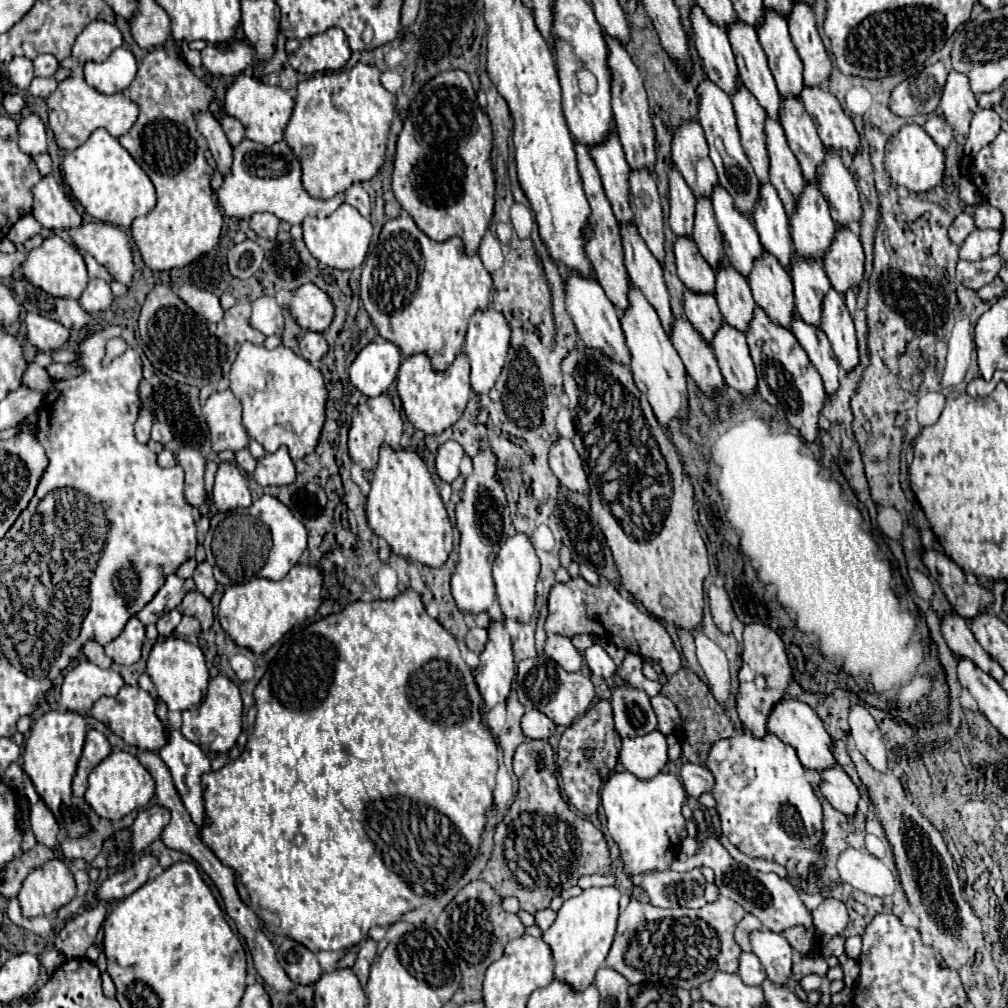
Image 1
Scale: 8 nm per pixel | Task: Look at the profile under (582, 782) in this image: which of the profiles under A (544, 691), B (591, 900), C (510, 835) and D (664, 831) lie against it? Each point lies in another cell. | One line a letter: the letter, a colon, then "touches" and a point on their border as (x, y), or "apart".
A: touches (579, 716)
B: apart
C: touches (563, 792)
D: touches (603, 785)

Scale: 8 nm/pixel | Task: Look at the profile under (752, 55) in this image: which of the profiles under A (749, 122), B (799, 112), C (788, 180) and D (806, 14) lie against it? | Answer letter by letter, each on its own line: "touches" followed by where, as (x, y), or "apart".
A: touches (754, 96)
B: touches (780, 108)
C: touches (772, 117)
D: apart

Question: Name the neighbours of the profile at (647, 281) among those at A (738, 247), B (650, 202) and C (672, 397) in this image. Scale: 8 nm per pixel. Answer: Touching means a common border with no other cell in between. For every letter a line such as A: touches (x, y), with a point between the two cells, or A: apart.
A: apart
B: touches (647, 244)
C: touches (650, 304)

